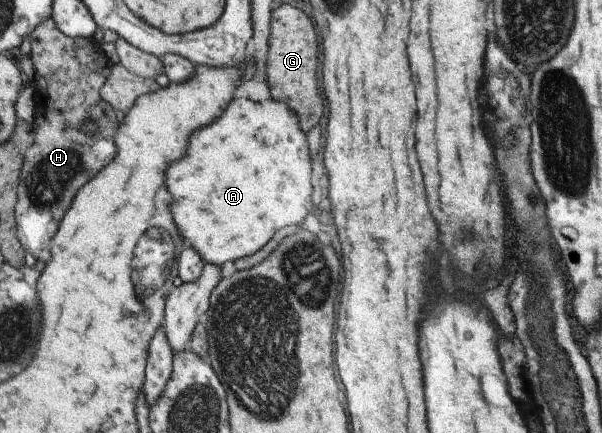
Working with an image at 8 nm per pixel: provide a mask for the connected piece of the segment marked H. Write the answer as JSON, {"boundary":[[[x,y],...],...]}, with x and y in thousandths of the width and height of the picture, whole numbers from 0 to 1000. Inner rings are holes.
{"boundary":[[[85,39],[56,69],[48,118],[61,203],[55,291],[63,300],[63,328],[43,356],[27,494],[30,554],[61,605],[73,607],[86,600],[86,554],[110,490],[128,462],[130,443],[193,365],[193,314],[199,291],[189,249],[168,222],[188,164],[163,97],[110,83]],[[146,277],[163,286],[159,309],[140,300],[140,282]]]}

